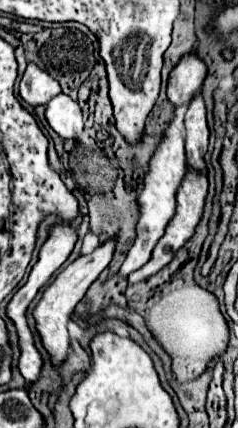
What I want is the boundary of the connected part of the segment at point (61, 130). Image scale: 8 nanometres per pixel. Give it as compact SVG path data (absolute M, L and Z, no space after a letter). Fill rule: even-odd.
M57 95L51 99L51 103L45 109L45 117L51 125L51 129L61 139L79 139L83 133L83 115L81 107L67 95Z

